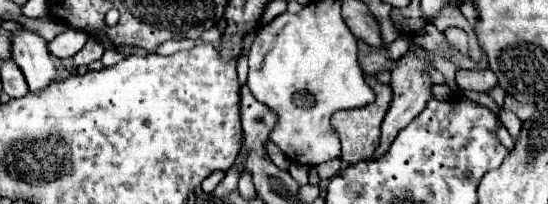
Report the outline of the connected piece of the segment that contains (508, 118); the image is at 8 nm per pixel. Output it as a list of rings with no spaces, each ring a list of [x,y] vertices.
[[[502,110],[498,118],[502,120],[502,124],[504,124],[504,126],[506,126],[506,130],[510,132],[510,136],[512,136],[512,138],[516,138],[516,136],[518,136],[518,132],[520,132],[520,124],[522,124],[522,122],[520,122],[512,112],[508,112],[508,110]]]

